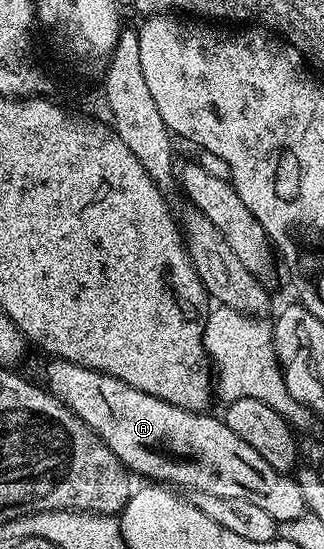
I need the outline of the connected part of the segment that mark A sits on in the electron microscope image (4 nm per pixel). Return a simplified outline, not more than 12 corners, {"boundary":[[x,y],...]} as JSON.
{"boundary":[[54,359],[45,388],[131,474],[307,516],[221,416]]}

